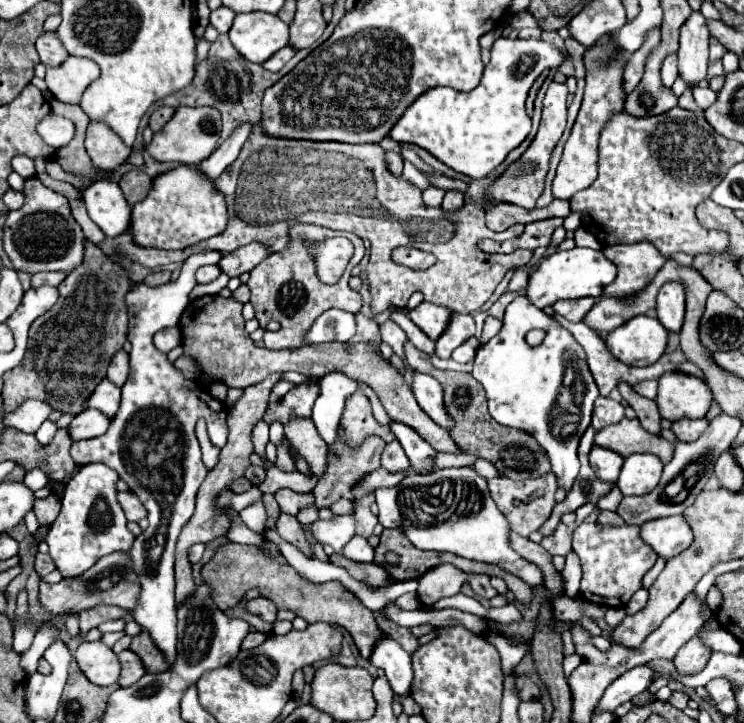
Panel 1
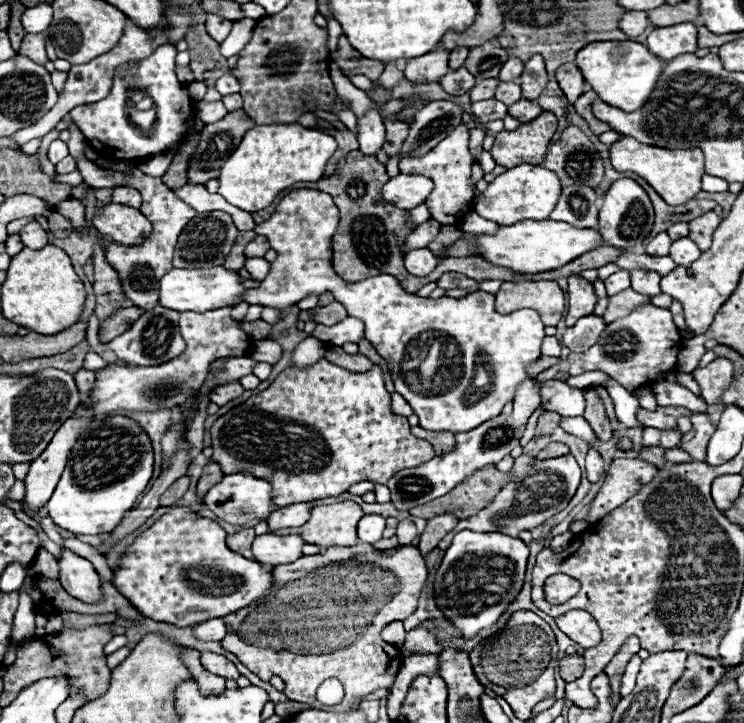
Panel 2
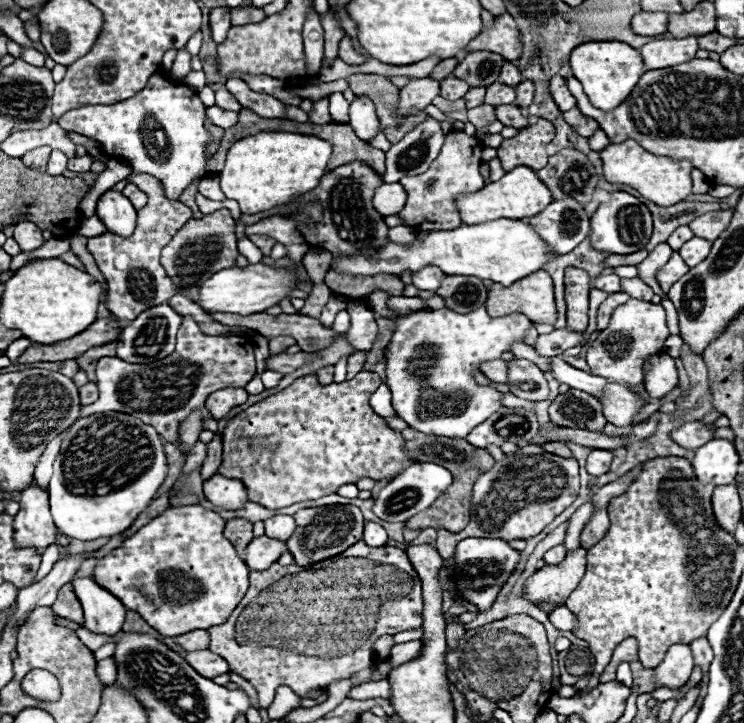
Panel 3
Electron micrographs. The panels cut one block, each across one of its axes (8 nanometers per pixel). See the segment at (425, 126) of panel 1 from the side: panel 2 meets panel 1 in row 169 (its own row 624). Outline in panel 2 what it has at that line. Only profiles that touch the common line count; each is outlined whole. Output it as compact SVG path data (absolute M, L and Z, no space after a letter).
M458 532L434 576L434 598L438 610L464 638L474 638L480 630L494 626L520 594L526 562L528 546L520 538L500 532Z

